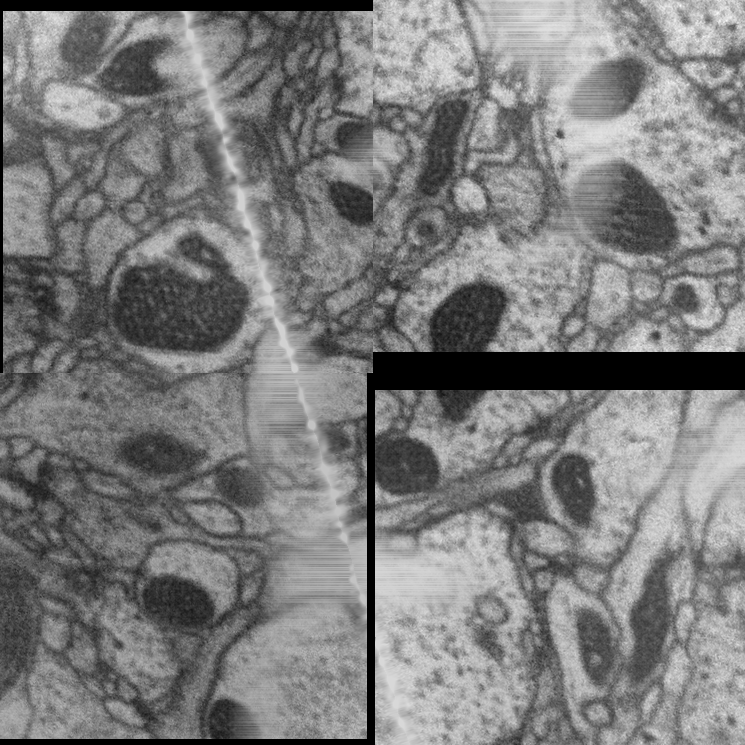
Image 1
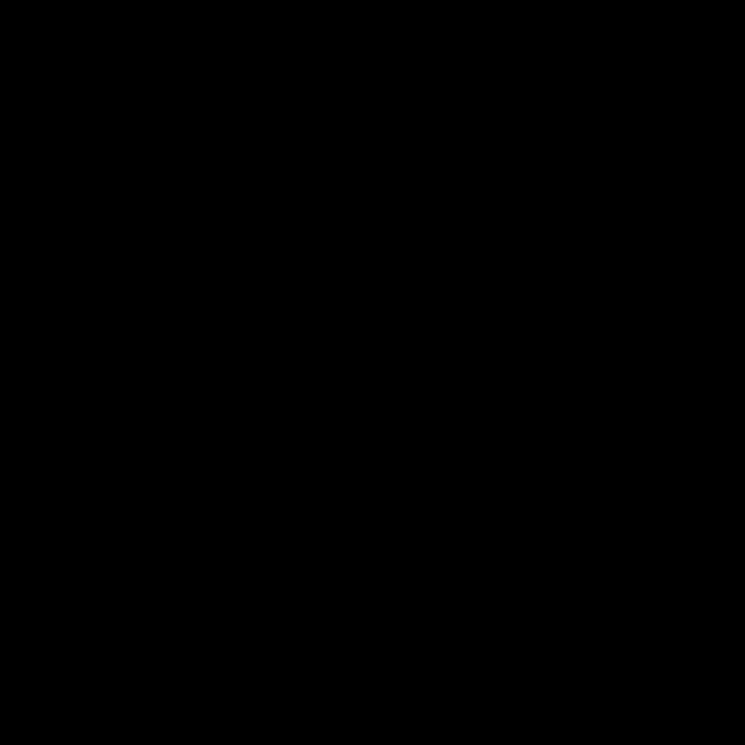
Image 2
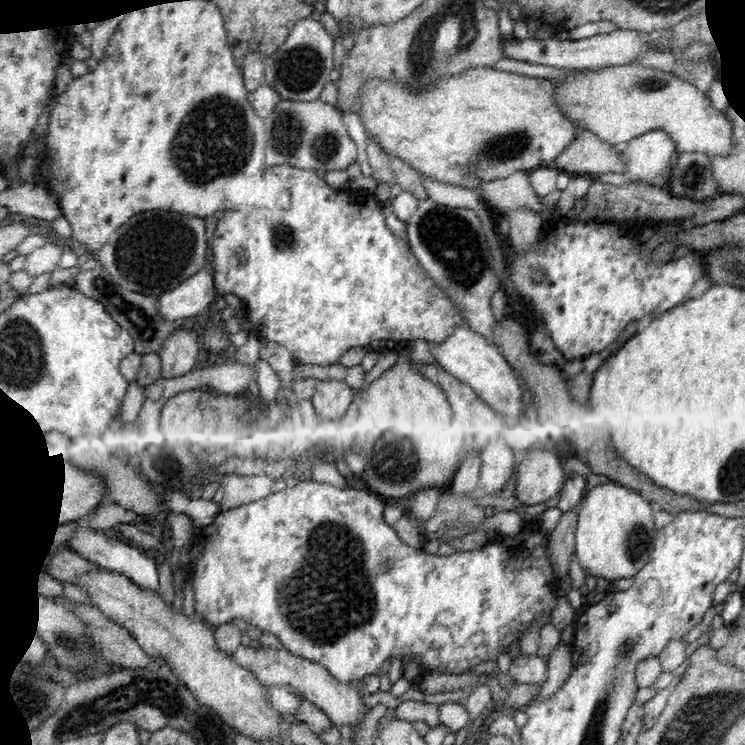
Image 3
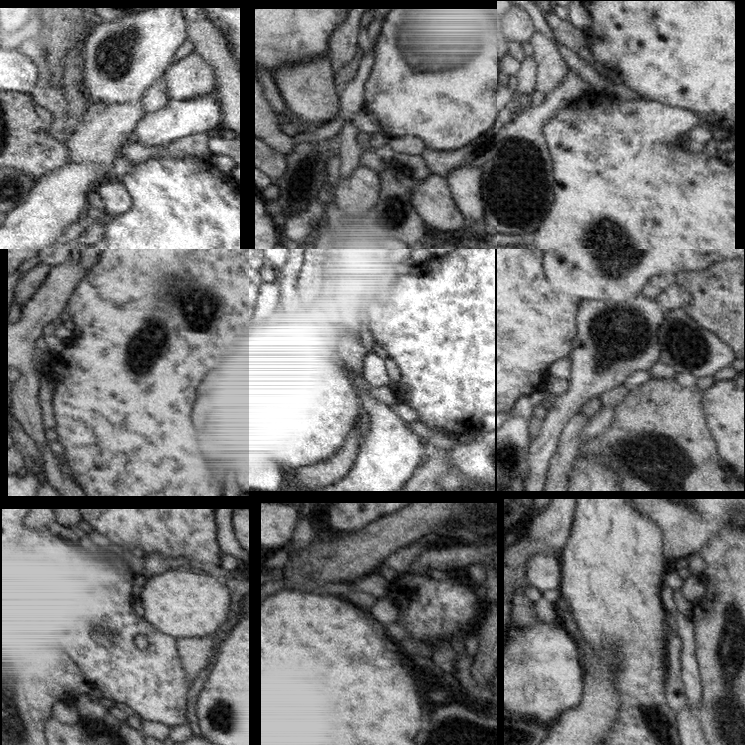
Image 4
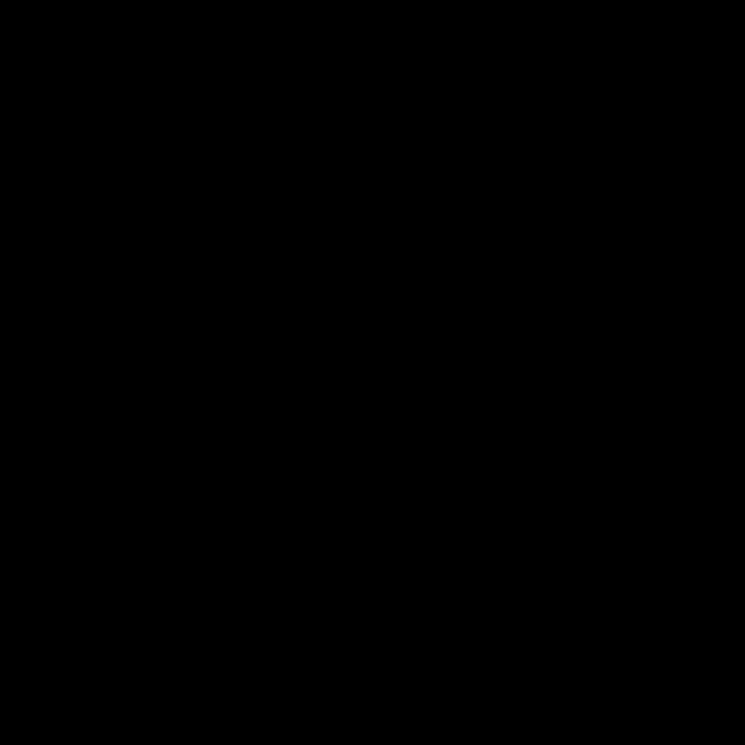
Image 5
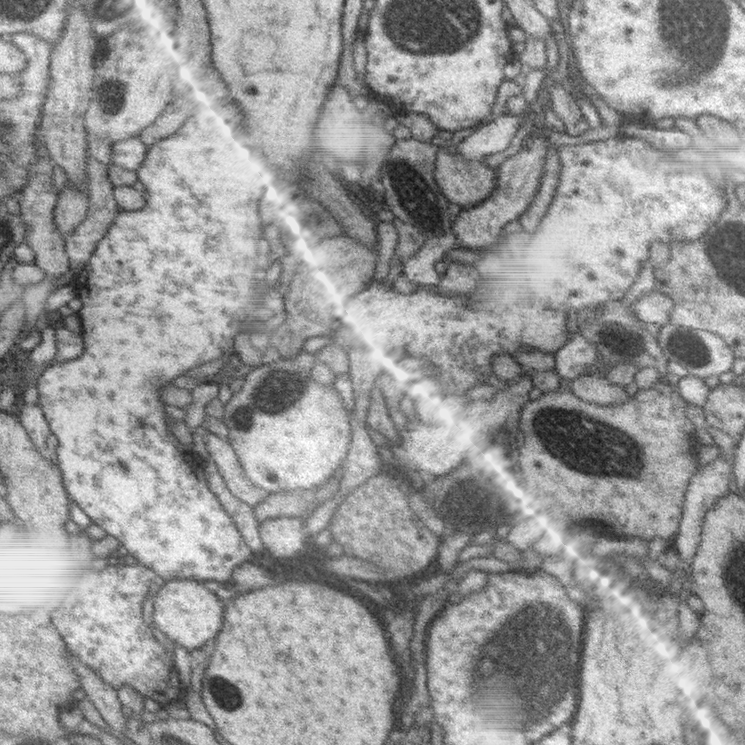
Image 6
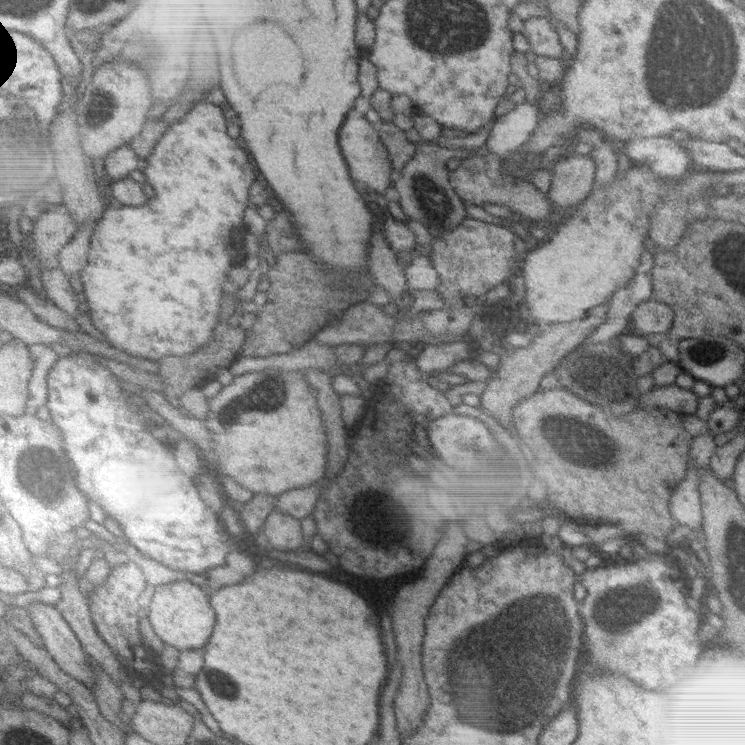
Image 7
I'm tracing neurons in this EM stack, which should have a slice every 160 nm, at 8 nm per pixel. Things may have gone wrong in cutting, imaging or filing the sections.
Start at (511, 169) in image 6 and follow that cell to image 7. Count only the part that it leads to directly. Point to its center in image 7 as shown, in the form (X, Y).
(475, 257)

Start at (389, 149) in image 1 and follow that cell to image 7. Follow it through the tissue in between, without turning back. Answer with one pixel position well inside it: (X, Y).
(479, 181)

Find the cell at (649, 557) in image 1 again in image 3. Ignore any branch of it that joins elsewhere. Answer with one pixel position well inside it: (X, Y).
(618, 102)

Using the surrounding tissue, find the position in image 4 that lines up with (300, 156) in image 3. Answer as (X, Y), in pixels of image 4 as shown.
(595, 329)

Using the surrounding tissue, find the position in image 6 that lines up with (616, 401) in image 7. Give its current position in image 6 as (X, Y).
(611, 394)

